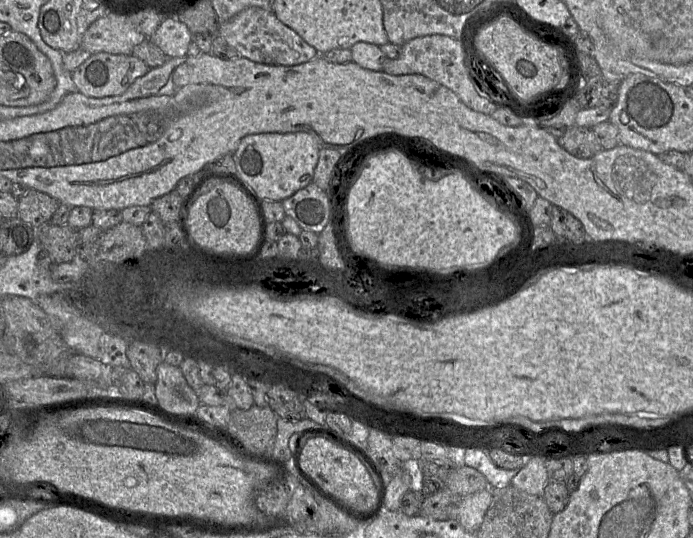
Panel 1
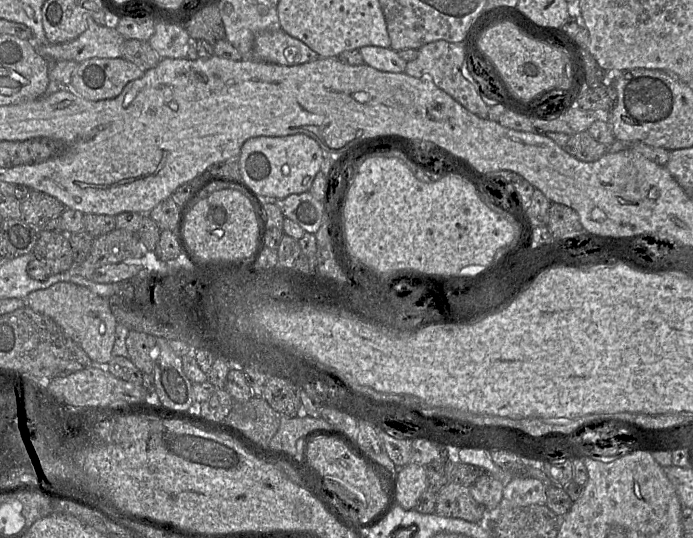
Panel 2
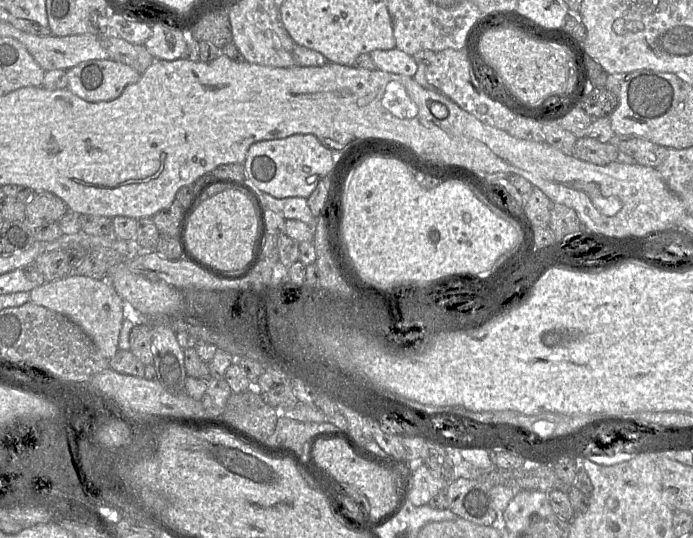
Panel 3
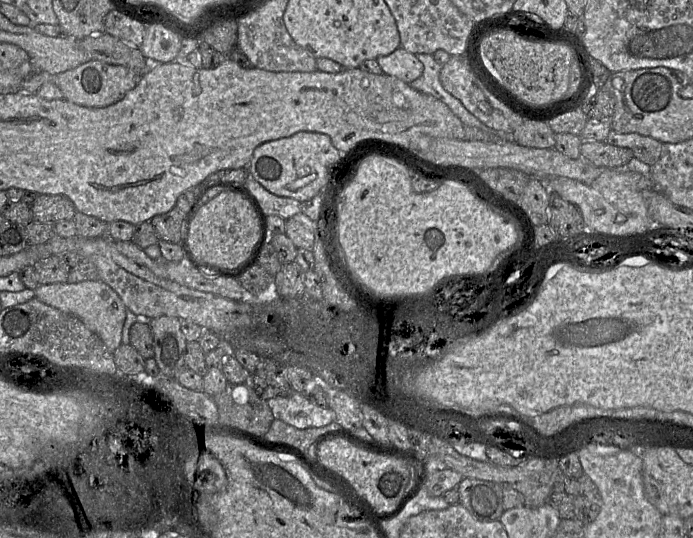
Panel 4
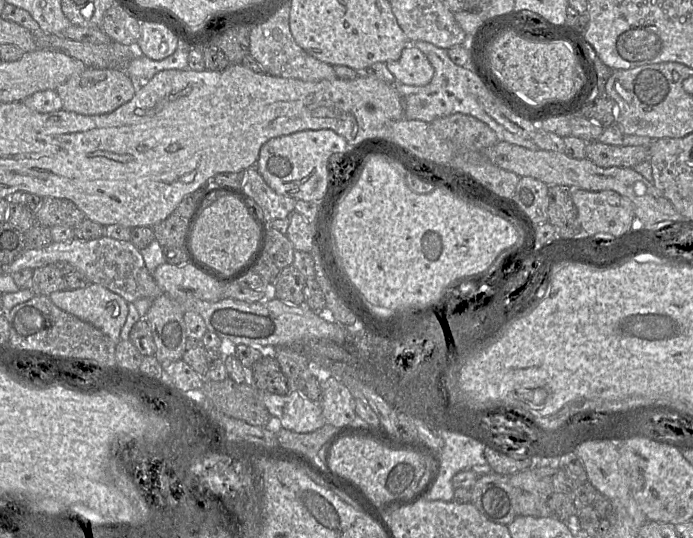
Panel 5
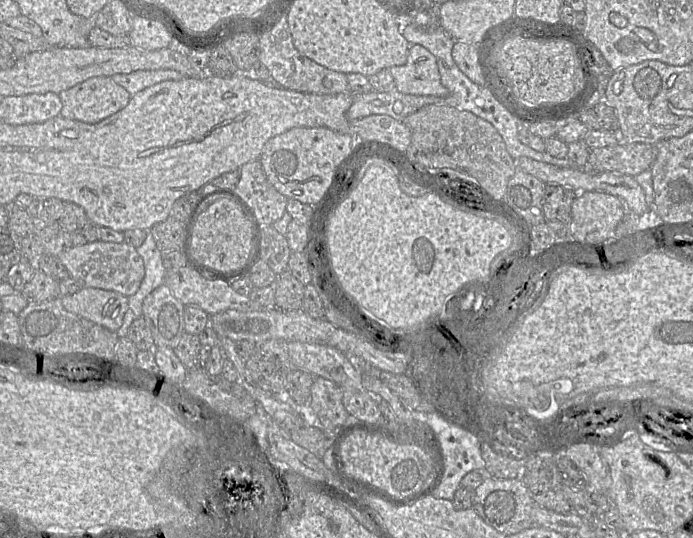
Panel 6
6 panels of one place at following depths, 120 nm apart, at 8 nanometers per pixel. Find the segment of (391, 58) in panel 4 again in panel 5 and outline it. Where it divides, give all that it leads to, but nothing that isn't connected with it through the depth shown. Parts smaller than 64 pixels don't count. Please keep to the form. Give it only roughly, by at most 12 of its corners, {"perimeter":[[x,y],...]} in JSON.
{"perimeter":[[410,43],[385,62],[397,83],[424,86],[433,78],[428,58]]}

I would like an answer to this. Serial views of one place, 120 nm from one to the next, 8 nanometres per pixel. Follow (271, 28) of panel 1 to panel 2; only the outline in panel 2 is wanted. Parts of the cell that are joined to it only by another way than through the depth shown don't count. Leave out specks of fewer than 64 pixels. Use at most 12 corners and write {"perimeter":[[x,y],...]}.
{"perimeter":[[282,29],[259,32],[253,57],[283,66],[320,58]]}

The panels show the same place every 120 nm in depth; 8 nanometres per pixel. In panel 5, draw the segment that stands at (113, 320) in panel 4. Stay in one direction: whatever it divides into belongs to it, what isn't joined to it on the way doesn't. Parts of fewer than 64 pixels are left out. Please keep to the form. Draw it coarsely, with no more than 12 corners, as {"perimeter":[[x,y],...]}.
{"perimeter":[[99,284],[50,300],[120,341],[128,302]]}

